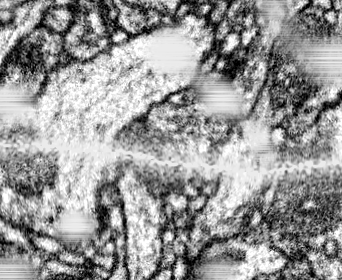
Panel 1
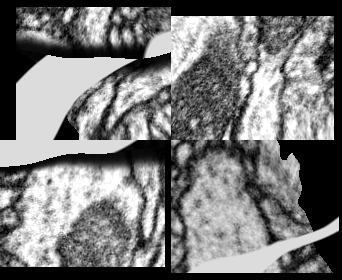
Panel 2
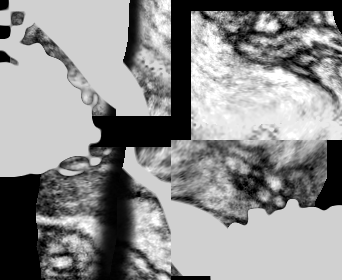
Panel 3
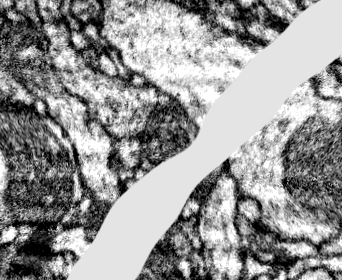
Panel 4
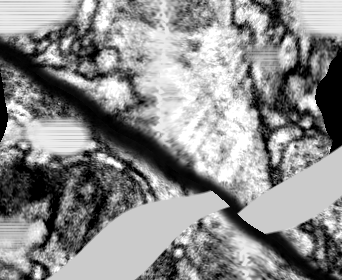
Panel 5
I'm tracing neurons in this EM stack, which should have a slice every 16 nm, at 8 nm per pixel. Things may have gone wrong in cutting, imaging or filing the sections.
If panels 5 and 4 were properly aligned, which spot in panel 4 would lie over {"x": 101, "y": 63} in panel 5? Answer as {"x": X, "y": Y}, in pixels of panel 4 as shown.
{"x": 248, "y": 214}

